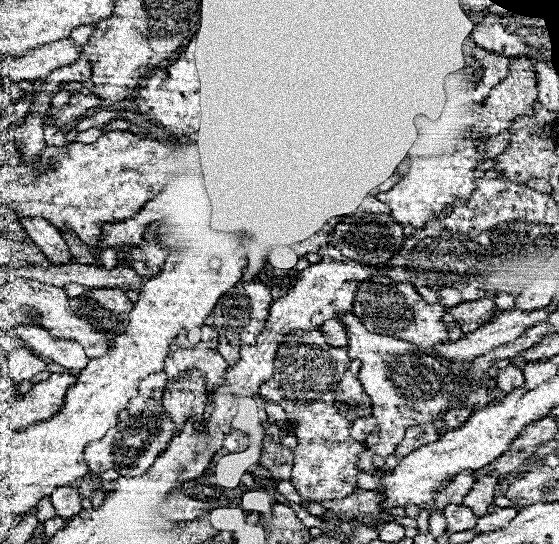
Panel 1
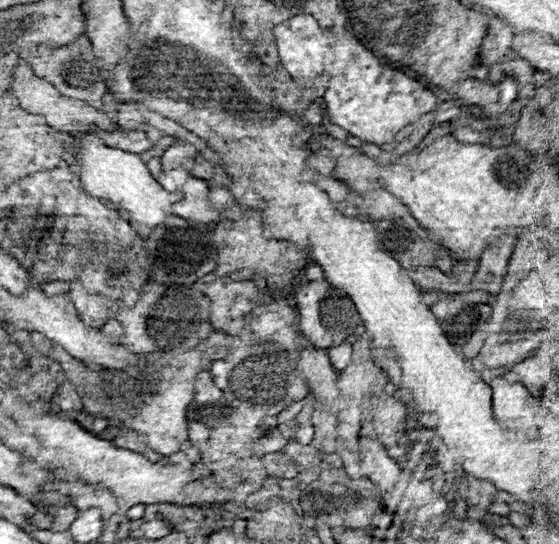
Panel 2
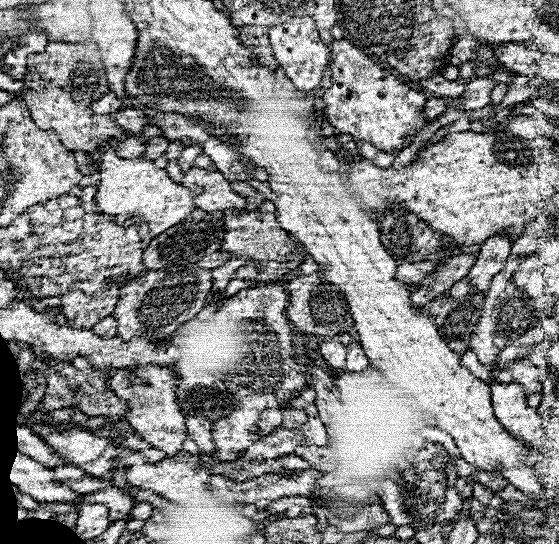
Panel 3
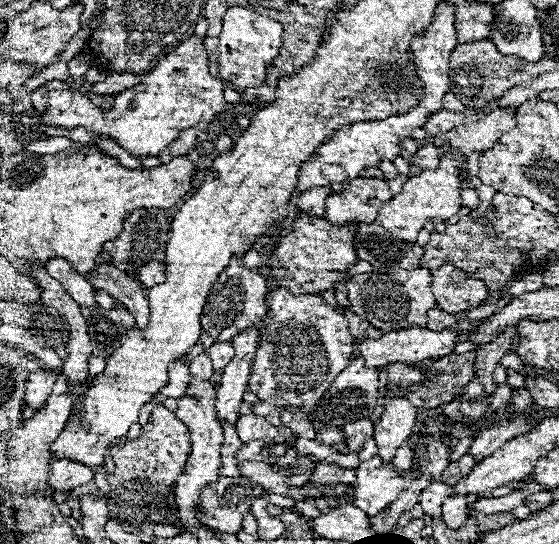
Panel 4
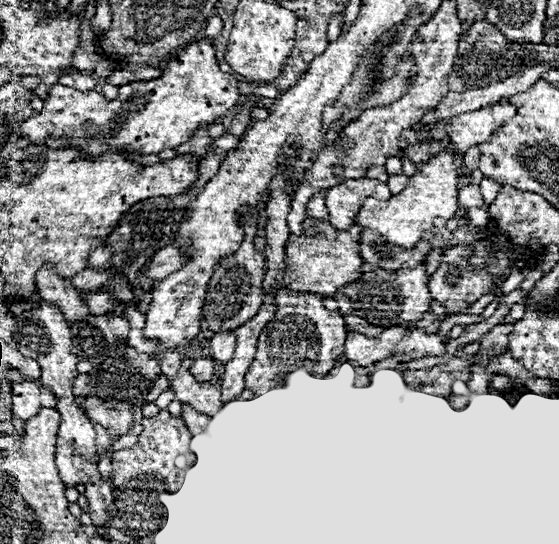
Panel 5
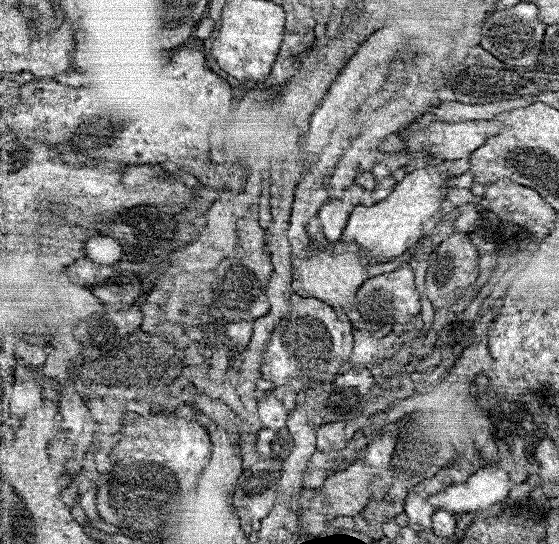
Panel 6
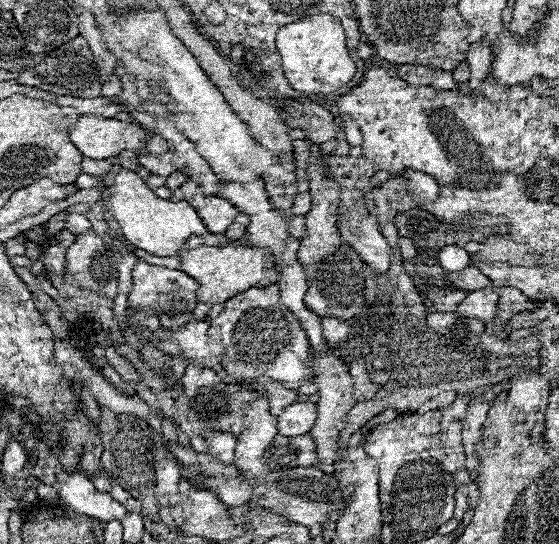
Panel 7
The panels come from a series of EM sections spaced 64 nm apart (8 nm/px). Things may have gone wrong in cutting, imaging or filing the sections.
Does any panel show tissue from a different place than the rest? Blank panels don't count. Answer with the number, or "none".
none

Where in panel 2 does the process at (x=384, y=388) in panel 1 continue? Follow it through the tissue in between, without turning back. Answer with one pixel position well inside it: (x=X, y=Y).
(x=154, y=397)

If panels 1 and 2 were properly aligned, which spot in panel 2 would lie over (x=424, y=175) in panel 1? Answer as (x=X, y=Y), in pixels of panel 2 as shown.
(x=128, y=169)

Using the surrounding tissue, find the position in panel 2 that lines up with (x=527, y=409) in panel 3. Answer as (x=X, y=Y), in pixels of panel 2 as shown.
(x=525, y=410)

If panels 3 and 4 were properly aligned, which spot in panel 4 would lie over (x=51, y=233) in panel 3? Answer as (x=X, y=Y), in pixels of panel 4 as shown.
(x=510, y=226)

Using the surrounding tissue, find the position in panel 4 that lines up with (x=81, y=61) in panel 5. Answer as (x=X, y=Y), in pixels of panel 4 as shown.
(x=76, y=64)

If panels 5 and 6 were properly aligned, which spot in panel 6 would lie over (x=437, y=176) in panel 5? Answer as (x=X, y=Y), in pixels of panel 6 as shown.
(x=426, y=178)

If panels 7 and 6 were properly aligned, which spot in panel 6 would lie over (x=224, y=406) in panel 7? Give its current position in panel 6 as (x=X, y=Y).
(x=331, y=401)

